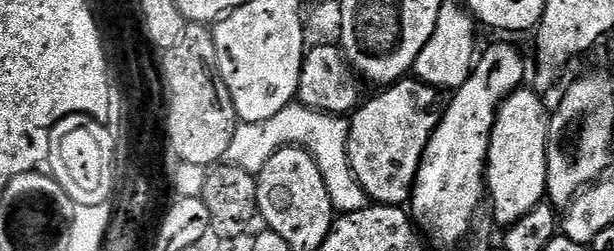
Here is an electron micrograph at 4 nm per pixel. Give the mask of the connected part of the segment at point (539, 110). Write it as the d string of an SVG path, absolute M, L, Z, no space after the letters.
M523 87L506 98L498 109L486 156L488 205L494 208L494 221L501 227L515 225L532 207L546 197L546 131L548 105L533 88Z

